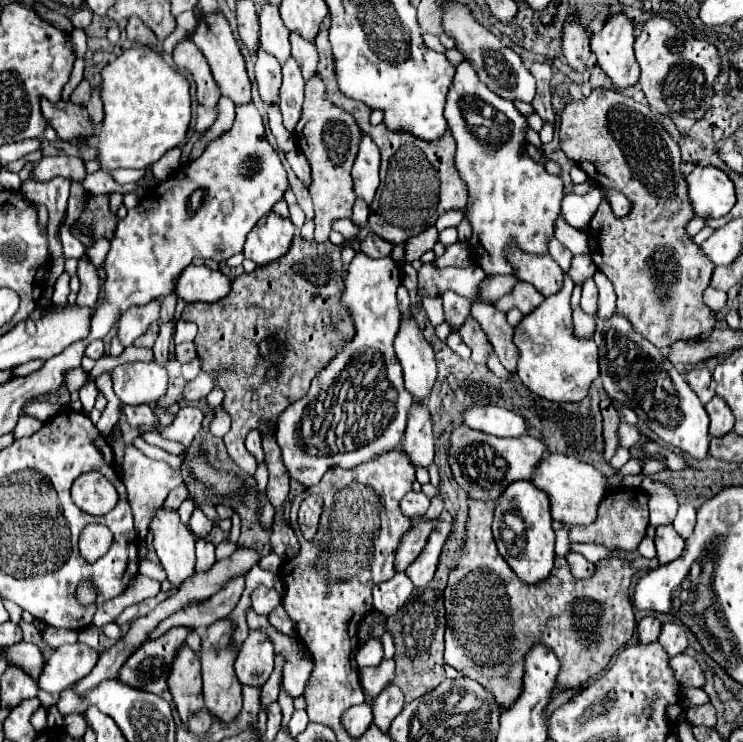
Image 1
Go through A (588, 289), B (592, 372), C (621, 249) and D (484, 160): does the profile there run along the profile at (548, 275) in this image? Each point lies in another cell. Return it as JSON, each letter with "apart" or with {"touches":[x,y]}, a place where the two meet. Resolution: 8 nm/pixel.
{"A":"apart","B":{"touches":[559,287]},"C":"apart","D":{"touches":[519,249]}}

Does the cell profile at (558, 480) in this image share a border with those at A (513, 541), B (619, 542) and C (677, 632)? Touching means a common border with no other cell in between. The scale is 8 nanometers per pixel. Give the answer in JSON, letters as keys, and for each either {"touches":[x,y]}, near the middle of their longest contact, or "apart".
{"A":{"touches":[547,496]},"B":{"touches":[597,512]},"C":"apart"}

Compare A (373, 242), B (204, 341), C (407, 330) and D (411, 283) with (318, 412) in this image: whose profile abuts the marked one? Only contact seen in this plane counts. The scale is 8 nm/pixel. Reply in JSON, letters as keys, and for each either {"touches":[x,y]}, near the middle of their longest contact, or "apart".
{"A":{"touches":[370,256]},"B":{"touches":[315,375]},"C":{"touches":[400,362]},"D":{"touches":[402,274]}}

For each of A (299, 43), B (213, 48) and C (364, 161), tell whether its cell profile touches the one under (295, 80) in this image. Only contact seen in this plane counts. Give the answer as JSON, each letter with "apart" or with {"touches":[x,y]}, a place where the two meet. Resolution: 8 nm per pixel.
{"A":{"touches":[299,66]},"B":"apart","C":"apart"}

